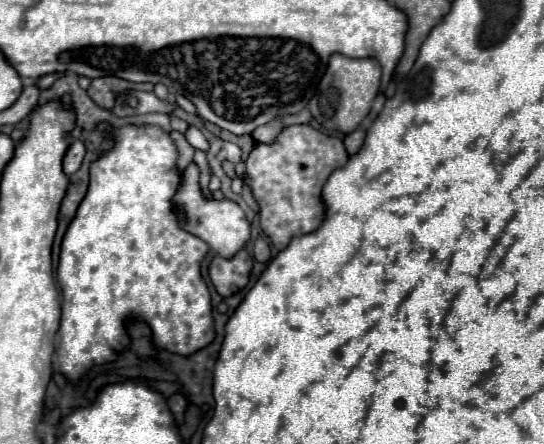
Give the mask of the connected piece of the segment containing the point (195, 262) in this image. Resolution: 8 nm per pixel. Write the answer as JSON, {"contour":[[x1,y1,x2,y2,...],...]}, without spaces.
{"contour":[[97,123,97,131,109,131,113,147,89,167,89,189,63,237,57,269,61,291,59,361,61,373,73,381,83,377,93,365,117,359,119,351,129,345,125,321,131,317,147,321,155,345,171,353,191,355,215,339,211,293,201,275,201,261,209,245,181,229,173,211,173,195,181,181,175,141,159,125,113,127]]}

